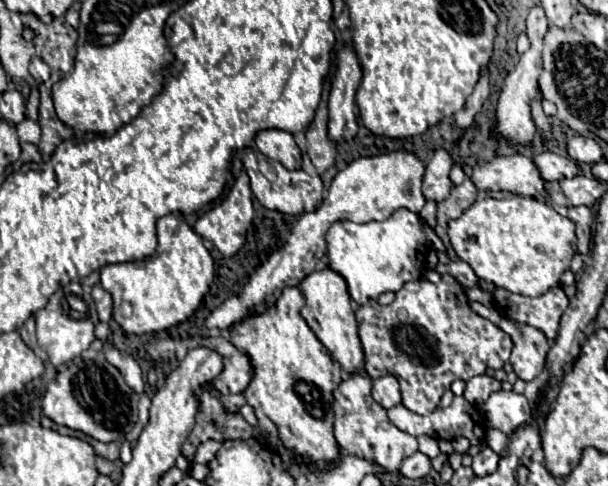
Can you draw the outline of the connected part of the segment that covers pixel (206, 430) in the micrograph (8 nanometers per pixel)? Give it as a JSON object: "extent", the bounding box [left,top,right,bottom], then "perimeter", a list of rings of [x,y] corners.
{"extent":[182,392,254,460],"perimeter":[[[200,392],[200,414],[196,416],[196,426],[182,448],[182,454],[192,460],[200,442],[204,440],[244,440],[254,436],[254,428],[236,412],[228,414],[218,398],[210,392]]]}

